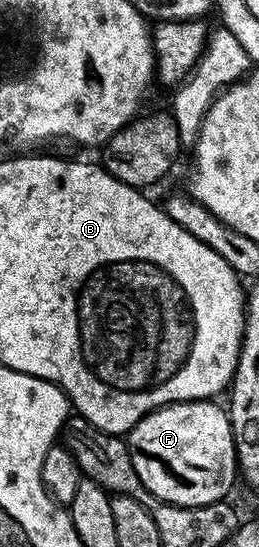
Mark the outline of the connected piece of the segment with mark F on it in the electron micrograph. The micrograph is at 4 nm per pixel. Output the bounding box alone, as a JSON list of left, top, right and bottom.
[128,400,238,508]

